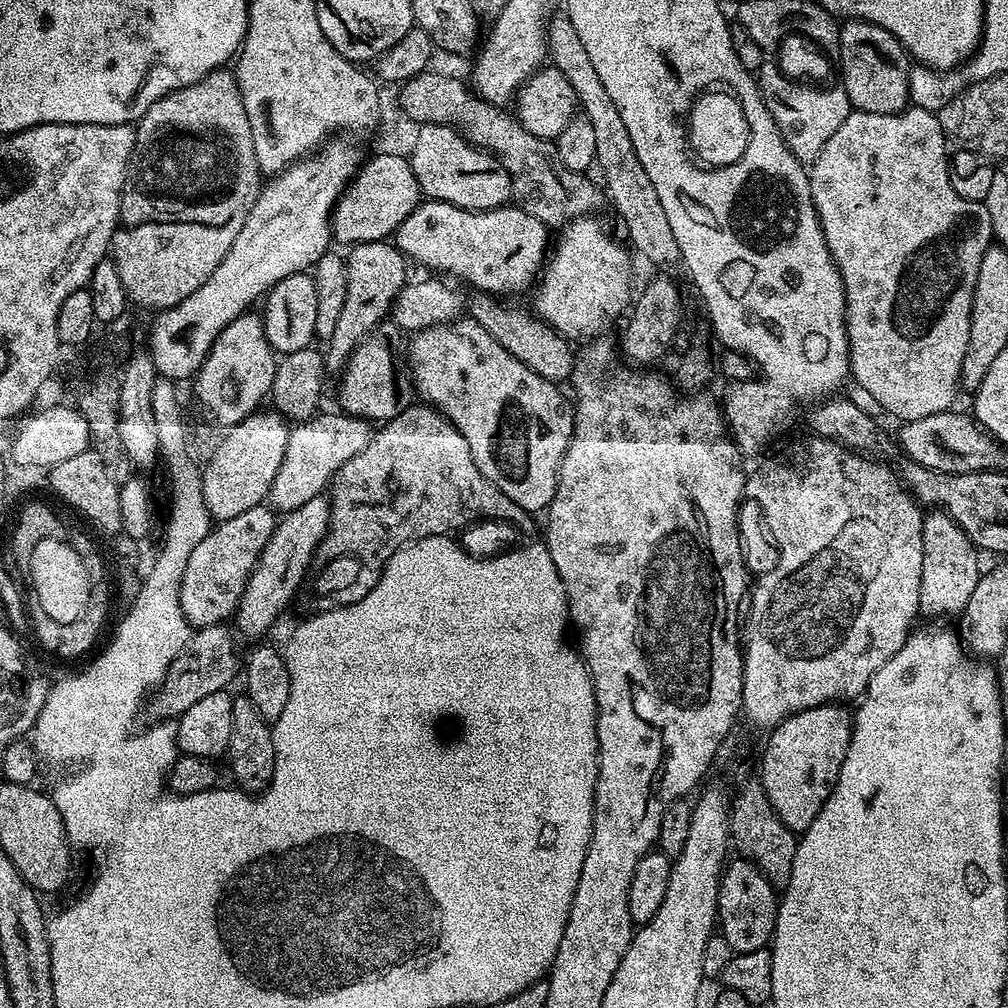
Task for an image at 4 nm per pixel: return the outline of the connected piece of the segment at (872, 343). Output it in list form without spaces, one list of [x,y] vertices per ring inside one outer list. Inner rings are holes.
[[[909,106],[903,112],[895,112],[894,114],[870,114],[869,112],[853,112],[846,118],[846,122],[842,122],[842,126],[838,126],[838,130],[834,130],[830,142],[826,142],[826,146],[822,146],[822,150],[817,154],[815,160],[811,161],[810,171],[808,173],[808,181],[810,182],[810,194],[812,201],[816,207],[816,213],[820,219],[822,226],[822,234],[826,238],[826,246],[832,255],[832,261],[836,264],[837,270],[840,271],[840,277],[844,283],[844,308],[846,309],[846,327],[848,330],[848,367],[850,369],[851,379],[860,383],[860,388],[877,404],[880,408],[885,408],[892,416],[897,416],[897,421],[917,420],[918,418],[930,418],[930,414],[938,414],[939,412],[949,411],[953,407],[952,404],[956,400],[956,391],[961,391],[962,381],[962,362],[966,358],[966,350],[970,342],[970,330],[967,325],[972,315],[972,299],[974,298],[974,282],[978,282],[978,266],[980,265],[980,255],[988,249],[989,244],[993,243],[994,237],[991,226],[990,215],[987,214],[986,206],[979,200],[963,200],[958,194],[958,190],[954,190],[954,186],[950,186],[950,174],[948,173],[948,162],[950,159],[950,148],[944,138],[944,131],[940,125],[939,115],[935,112],[928,112],[924,108]],[[940,320],[944,324],[948,324],[948,328],[940,328]]]

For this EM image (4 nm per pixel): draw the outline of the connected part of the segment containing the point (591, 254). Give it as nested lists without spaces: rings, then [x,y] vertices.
[[[585,214],[572,220],[559,229],[560,241],[555,241],[550,252],[550,259],[535,285],[536,297],[530,305],[531,311],[547,322],[558,335],[564,336],[569,342],[591,342],[603,337],[604,332],[616,319],[629,311],[634,300],[632,292],[632,260],[628,257],[629,249],[619,244],[608,233],[608,228],[595,215]]]

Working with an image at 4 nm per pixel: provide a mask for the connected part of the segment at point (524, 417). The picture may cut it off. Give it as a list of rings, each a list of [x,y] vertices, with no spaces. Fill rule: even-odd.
[[[457,318],[451,324],[437,324],[435,328],[423,328],[420,332],[415,333],[411,337],[412,345],[408,348],[408,360],[406,356],[406,364],[412,367],[412,380],[416,383],[417,397],[422,398],[423,403],[433,407],[437,412],[441,412],[444,417],[455,426],[458,434],[462,434],[462,438],[466,438],[466,442],[470,442],[470,454],[474,458],[474,466],[478,466],[478,470],[491,482],[495,488],[502,490],[502,494],[506,494],[506,498],[510,498],[514,502],[518,502],[518,506],[522,506],[529,514],[543,513],[548,507],[548,503],[554,498],[554,490],[556,489],[556,476],[560,472],[560,463],[568,449],[568,443],[572,437],[572,421],[574,419],[574,408],[568,400],[559,392],[557,385],[551,380],[542,378],[530,370],[530,366],[523,364],[518,358],[514,358],[514,354],[510,354],[510,350],[506,350],[499,344],[496,339],[487,332],[477,320],[471,318]]]

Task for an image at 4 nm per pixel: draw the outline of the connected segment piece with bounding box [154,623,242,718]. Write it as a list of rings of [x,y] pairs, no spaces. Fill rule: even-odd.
[[[227,623],[206,626],[195,629],[189,635],[188,645],[174,658],[168,667],[164,681],[155,689],[156,712],[160,718],[179,718],[194,702],[202,702],[206,694],[223,692],[228,683],[236,676],[236,671],[241,671],[242,656],[236,653],[236,640],[232,637],[233,629]]]

